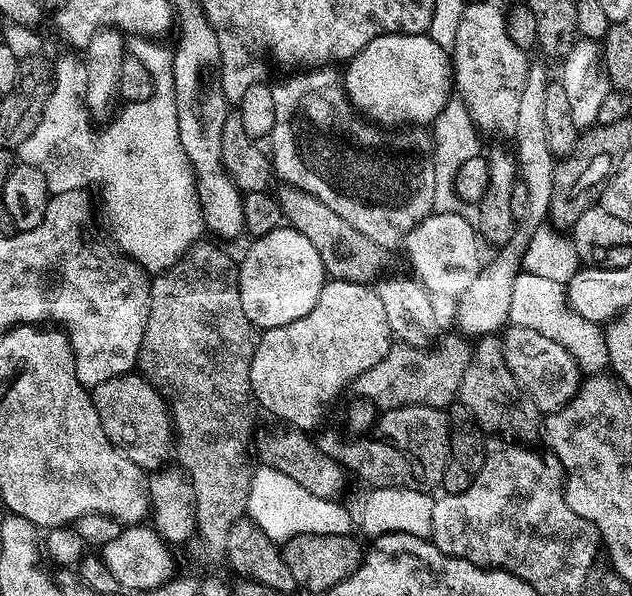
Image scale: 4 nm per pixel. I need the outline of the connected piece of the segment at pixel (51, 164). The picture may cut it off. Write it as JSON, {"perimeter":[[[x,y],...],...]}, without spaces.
{"perimeter":[[[59,57],[53,61],[51,94],[45,103],[41,123],[33,127],[33,135],[29,135],[29,139],[25,139],[25,143],[21,143],[17,150],[18,160],[22,164],[37,167],[41,175],[45,175],[48,194],[74,189],[90,190],[91,185],[96,185],[99,188],[98,200],[103,200],[103,213],[107,216],[107,225],[116,243],[136,261],[132,262],[140,270],[151,275],[169,268],[180,254],[205,233],[199,197],[195,194],[195,176],[177,135],[175,96],[171,91],[171,71],[166,64],[154,66],[153,83],[155,93],[150,99],[132,105],[124,104],[123,110],[104,129],[91,129],[91,121],[87,118],[88,102],[85,100],[86,64],[80,58],[78,61],[75,57]]]}

